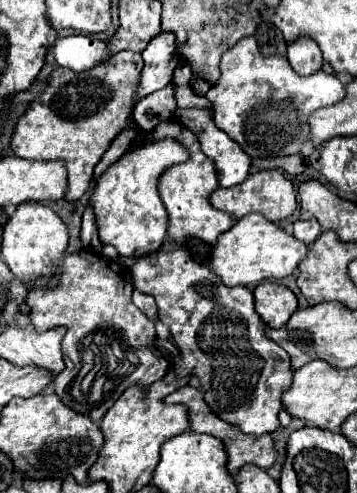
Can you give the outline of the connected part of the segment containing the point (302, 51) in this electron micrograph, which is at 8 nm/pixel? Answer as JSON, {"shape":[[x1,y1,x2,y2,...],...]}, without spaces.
{"shape":[[299,36,291,44,287,44,287,58,295,72,309,76,321,68,321,50,309,36]]}

